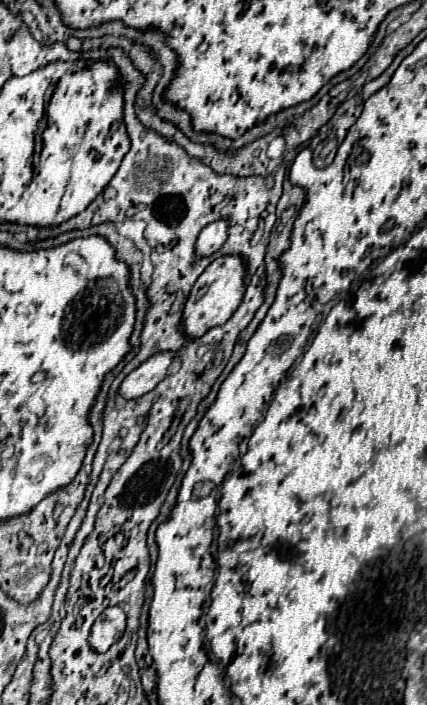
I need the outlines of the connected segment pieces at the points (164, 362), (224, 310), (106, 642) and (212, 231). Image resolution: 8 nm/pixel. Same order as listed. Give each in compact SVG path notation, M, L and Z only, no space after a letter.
M171 352L151 356L147 362L143 362L139 368L135 368L121 382L119 396L123 396L125 400L133 400L133 398L139 398L139 396L151 392L165 378L171 360L173 360Z
M223 256L223 258L215 258L205 272L197 278L185 308L183 308L183 320L181 320L181 330L185 336L189 338L201 338L205 332L209 332L215 326L225 324L233 312L237 310L241 298L243 298L243 274L245 274L245 266L241 262L241 258L235 256Z
M109 606L103 616L99 616L91 628L89 636L89 646L103 654L115 644L125 630L125 612L119 606Z
M219 220L219 222L211 222L211 226L205 226L195 242L195 256L203 258L203 256L211 256L215 254L223 242L227 240L227 220Z

